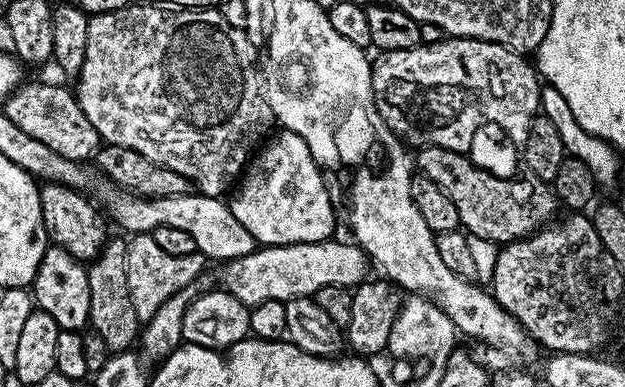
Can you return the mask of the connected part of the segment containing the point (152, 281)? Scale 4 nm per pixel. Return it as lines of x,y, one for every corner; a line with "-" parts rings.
138,233
127,242
128,253
128,293
132,293
132,306
136,309
139,321
150,319
180,289
195,282
198,274
208,266
208,260
201,251
193,251
184,257
172,257
172,253
164,253
160,245
156,245
153,234

